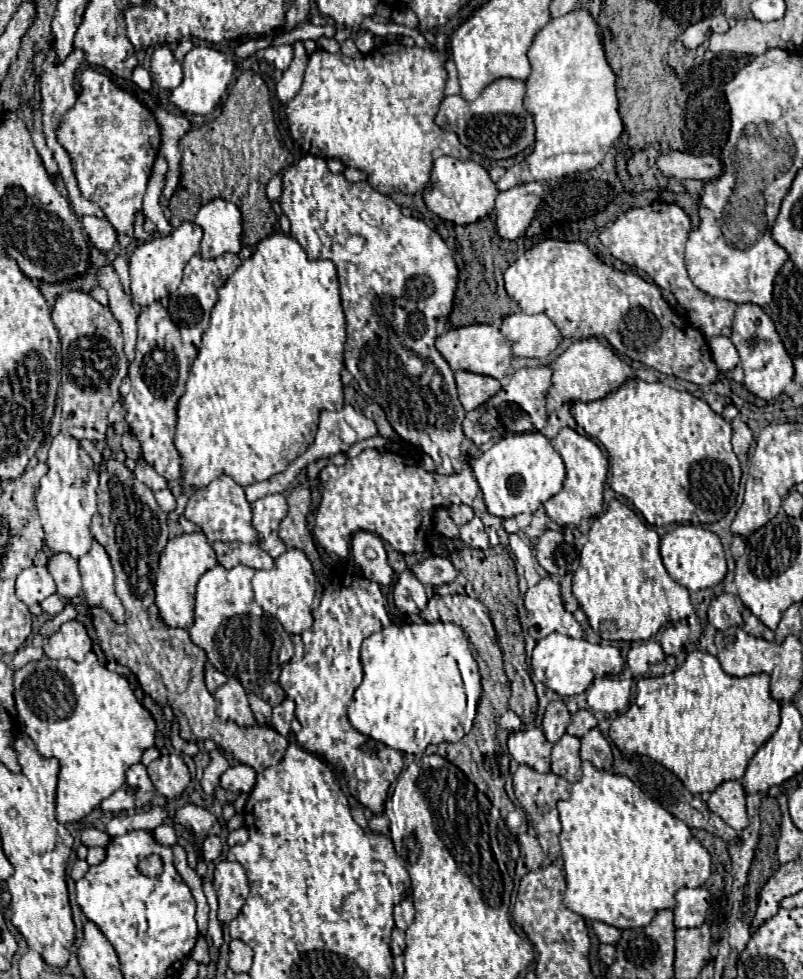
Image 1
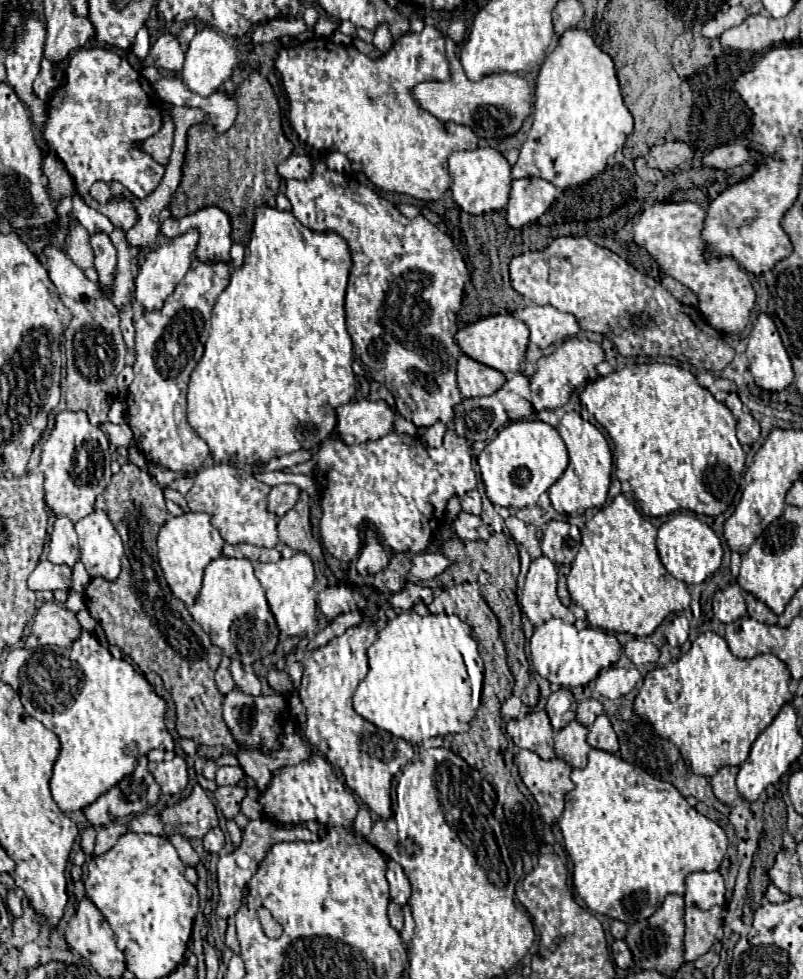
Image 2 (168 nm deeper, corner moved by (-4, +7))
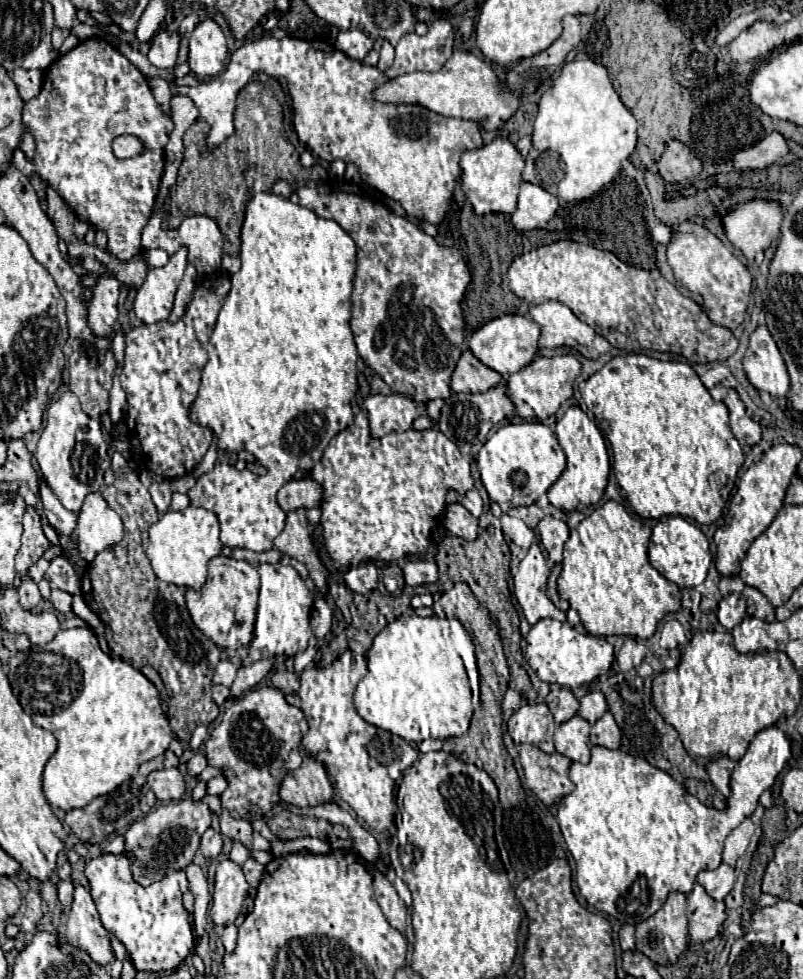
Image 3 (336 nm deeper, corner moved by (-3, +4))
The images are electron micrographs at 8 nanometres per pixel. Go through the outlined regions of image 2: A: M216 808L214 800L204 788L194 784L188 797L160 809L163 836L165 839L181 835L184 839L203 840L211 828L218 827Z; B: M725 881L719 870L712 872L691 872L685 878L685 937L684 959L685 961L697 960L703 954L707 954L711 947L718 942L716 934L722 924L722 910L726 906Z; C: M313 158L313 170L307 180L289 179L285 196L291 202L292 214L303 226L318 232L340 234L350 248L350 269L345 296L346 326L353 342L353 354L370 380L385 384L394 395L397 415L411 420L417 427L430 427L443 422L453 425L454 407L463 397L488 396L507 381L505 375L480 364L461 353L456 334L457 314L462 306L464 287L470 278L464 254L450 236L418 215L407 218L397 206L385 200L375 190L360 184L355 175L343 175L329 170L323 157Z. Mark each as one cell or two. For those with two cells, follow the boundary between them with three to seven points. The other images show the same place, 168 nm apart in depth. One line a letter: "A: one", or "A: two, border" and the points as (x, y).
A: one
B: two, border (685, 905), (694, 904), (703, 909), (716, 904), (724, 906)
C: two, border (461, 353), (456, 361), (456, 385), (463, 396)

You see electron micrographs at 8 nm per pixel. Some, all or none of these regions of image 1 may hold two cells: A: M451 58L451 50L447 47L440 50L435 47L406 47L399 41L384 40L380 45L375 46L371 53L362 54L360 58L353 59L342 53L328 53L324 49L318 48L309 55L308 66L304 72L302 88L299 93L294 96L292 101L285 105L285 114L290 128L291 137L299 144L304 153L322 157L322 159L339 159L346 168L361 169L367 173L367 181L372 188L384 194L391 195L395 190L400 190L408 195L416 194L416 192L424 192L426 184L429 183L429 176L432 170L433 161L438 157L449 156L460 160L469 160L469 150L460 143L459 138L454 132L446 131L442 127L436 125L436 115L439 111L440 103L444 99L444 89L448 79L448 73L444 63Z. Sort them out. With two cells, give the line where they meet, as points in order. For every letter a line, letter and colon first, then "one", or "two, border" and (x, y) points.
A: one

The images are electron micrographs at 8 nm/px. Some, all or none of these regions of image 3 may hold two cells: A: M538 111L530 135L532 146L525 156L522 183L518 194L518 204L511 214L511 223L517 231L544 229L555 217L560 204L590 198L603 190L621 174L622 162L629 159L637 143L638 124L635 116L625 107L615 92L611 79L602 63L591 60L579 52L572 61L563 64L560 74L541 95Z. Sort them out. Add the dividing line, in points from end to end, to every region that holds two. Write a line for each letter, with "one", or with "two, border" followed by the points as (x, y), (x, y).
A: two, border (522, 182), (527, 181), (542, 186), (561, 202)

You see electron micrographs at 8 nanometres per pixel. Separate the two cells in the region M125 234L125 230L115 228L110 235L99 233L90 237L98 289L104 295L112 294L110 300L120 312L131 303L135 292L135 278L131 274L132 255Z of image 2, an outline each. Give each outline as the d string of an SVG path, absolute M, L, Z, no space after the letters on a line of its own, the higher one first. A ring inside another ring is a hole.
M115 228L109 235L110 241L117 250L117 273L110 300L120 312L128 303L131 303L135 292L135 278L131 274L132 255L130 247L126 243L125 234L125 230Z
M93 234L90 244L94 251L94 268L98 273L98 289L108 295L114 288L117 273L117 250L108 234Z

